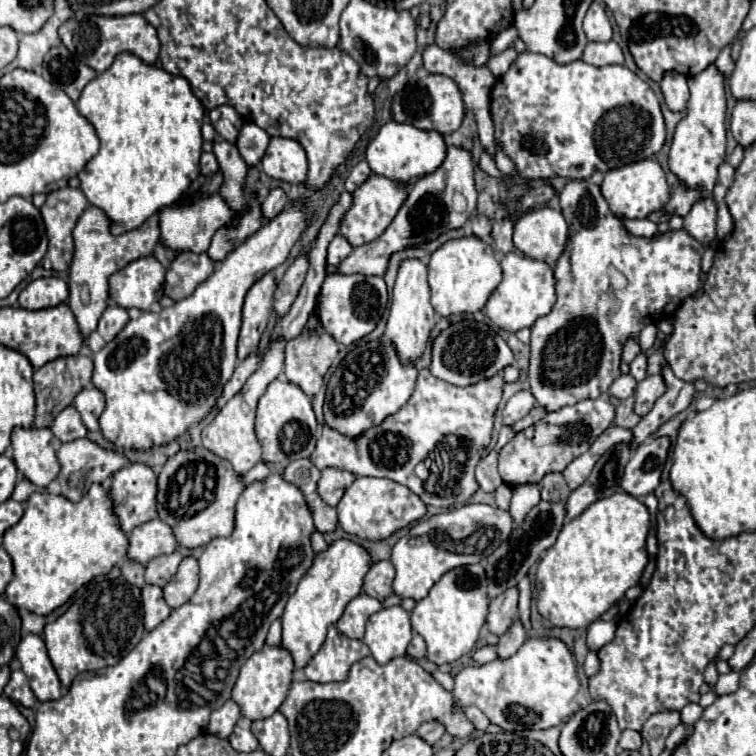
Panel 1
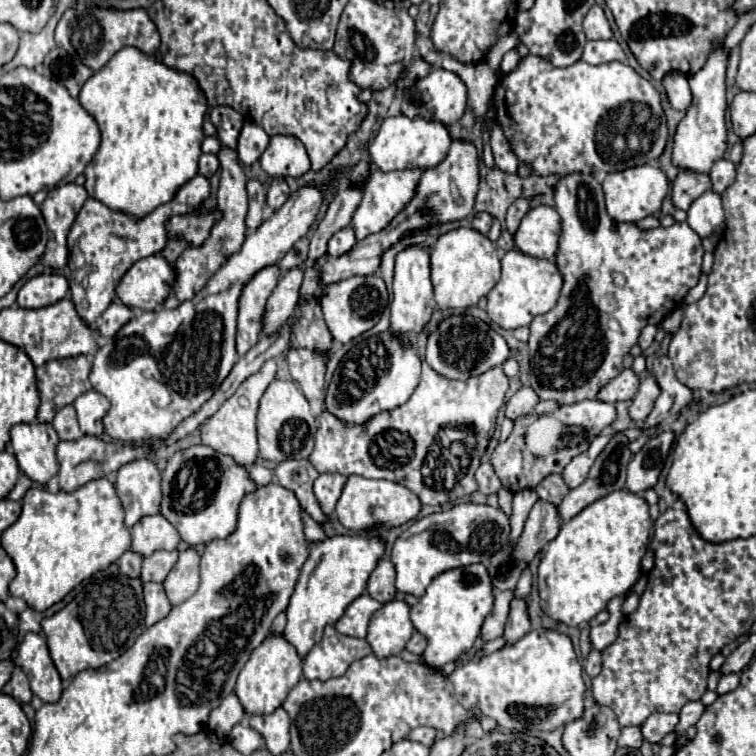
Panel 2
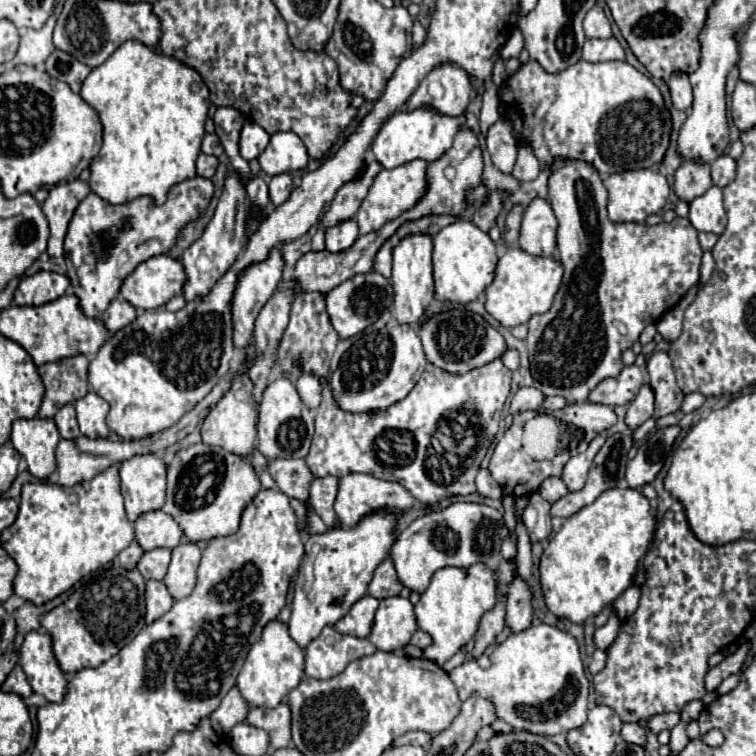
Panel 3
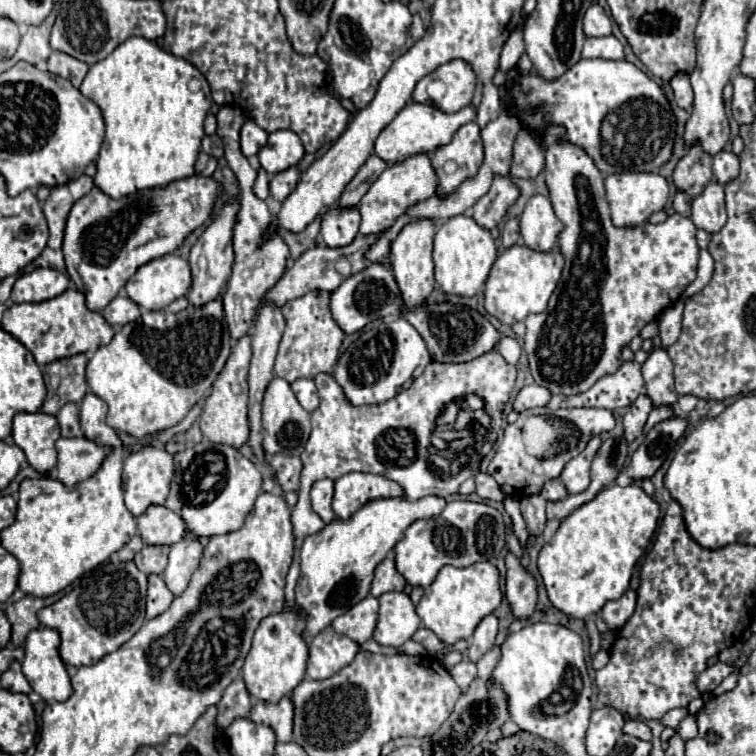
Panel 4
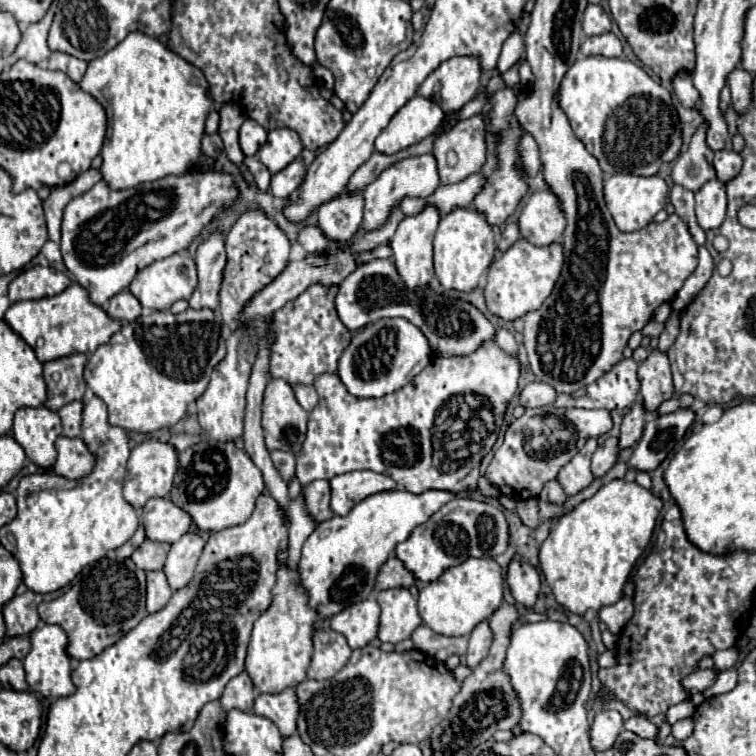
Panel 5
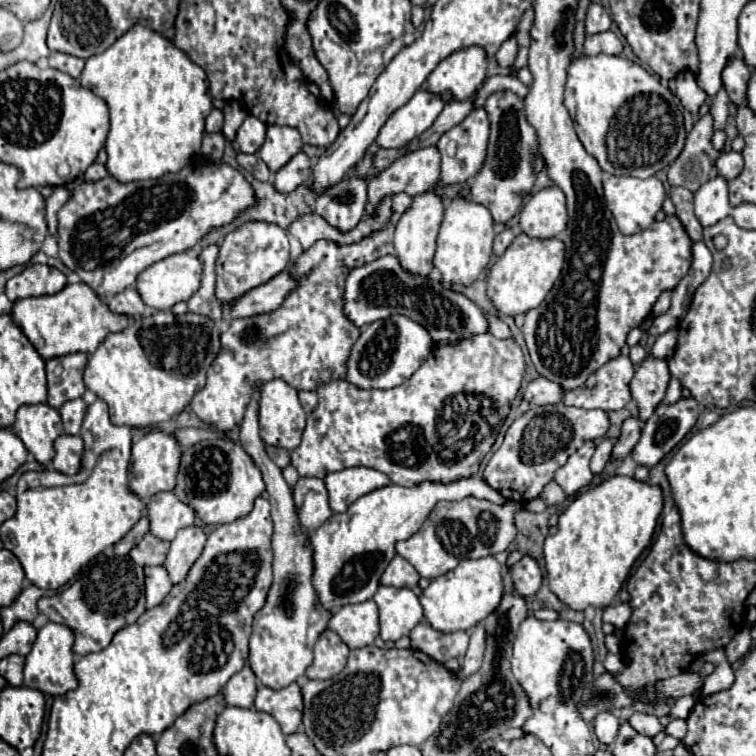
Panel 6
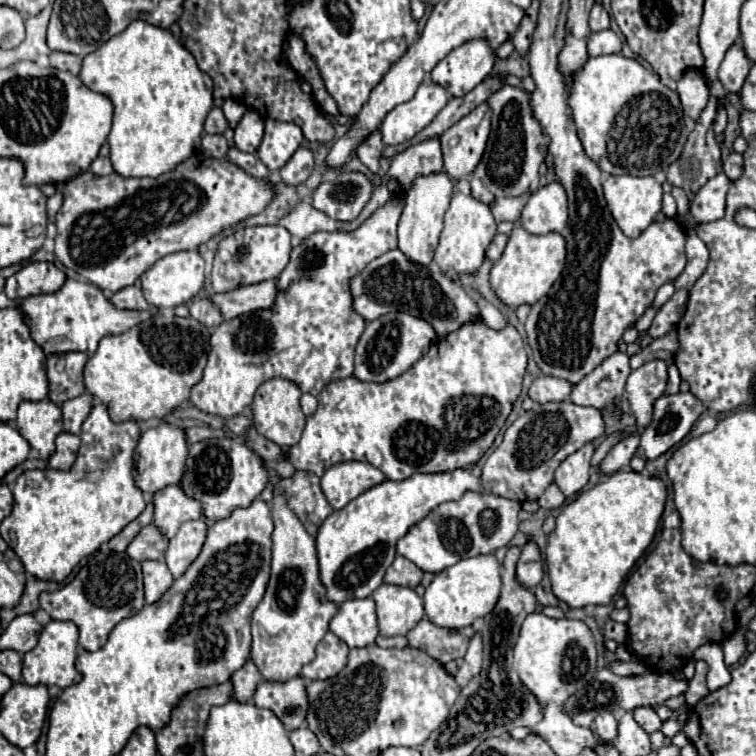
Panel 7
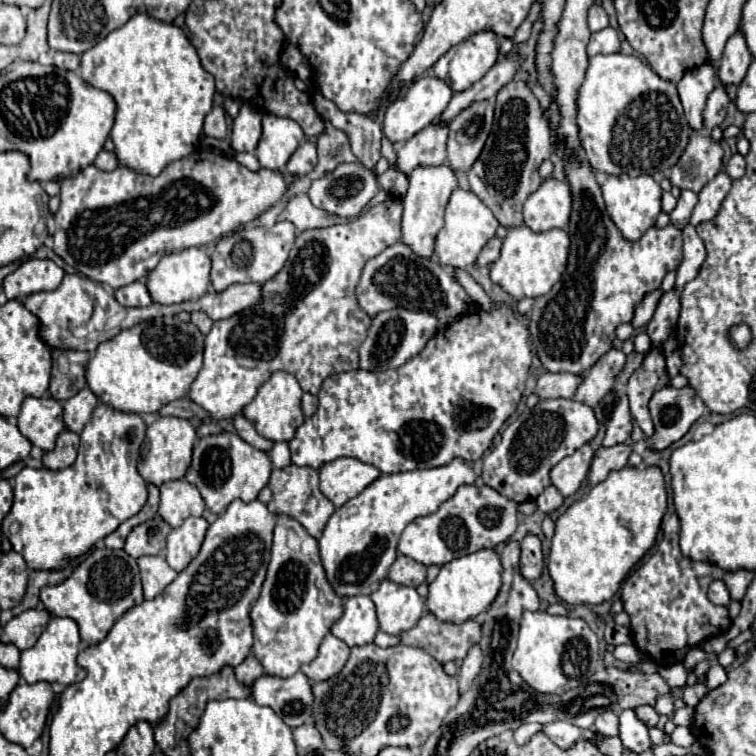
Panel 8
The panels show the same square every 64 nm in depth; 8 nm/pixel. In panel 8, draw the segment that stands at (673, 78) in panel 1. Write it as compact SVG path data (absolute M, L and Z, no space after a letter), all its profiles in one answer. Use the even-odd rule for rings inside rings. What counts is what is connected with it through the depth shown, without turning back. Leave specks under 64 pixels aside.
M710 64L688 70L676 84L684 106L684 116L692 128L702 126L702 108L706 106L708 94L716 86L716 70Z

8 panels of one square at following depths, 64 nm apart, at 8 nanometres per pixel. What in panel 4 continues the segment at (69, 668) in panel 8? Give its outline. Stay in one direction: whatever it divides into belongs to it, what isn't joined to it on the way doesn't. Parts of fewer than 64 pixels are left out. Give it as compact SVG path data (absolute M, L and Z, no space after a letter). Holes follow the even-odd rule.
M52 628L32 630L24 642L22 672L34 692L46 702L68 700L72 688L66 666L58 656L60 636Z

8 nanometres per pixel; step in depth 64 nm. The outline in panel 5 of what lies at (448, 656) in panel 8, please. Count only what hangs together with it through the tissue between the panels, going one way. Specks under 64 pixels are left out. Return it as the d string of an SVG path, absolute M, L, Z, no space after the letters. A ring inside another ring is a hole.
M424 624L414 630L412 642L420 652L424 652L440 662L444 662L450 654L462 656L462 654L466 654L466 648L468 648L466 636L452 636L452 638L442 636L442 634L436 634L432 628L426 628Z

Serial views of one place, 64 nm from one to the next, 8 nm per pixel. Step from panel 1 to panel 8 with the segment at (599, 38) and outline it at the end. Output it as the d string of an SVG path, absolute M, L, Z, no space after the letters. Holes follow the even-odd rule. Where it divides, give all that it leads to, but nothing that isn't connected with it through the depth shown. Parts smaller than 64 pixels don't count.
M592 4L588 10L588 28L592 32L598 32L606 26L608 26L608 14L604 12L604 8L600 4Z

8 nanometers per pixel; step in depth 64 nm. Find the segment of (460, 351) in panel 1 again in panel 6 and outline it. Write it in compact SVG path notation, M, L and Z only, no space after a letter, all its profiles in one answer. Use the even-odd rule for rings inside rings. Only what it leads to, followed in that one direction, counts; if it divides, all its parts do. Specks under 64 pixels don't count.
M392 254L368 262L360 268L354 268L346 276L342 310L344 316L358 328L394 314L408 316L410 320L422 324L428 330L436 346L456 344L464 338L472 338L488 332L488 320L472 300L468 300L458 292L446 290L442 282L422 276L410 276L408 272L402 272L398 258Z

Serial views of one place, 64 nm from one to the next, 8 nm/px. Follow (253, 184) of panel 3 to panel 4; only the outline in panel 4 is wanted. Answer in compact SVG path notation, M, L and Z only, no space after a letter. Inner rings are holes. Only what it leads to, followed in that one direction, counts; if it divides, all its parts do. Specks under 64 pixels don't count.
M260 168L260 172L258 172L258 178L256 178L252 190L254 190L254 194L256 194L260 200L266 200L266 198L270 196L270 192L268 192L268 176L266 176L266 172L264 172L262 168Z

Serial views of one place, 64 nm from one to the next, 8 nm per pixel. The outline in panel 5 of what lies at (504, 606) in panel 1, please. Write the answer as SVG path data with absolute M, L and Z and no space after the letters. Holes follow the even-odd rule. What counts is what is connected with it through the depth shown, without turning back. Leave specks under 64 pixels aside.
M488 620L480 622L474 628L474 632L470 634L470 646L468 646L468 654L466 654L466 664L470 668L474 668L486 656L486 652L490 650L492 640L494 640L494 634L492 634L490 622Z

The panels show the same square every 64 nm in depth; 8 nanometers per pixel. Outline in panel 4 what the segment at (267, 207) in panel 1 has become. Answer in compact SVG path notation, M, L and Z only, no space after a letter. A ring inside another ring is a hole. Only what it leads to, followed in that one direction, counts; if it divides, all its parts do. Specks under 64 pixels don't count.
M288 168L284 172L274 174L270 180L272 198L276 198L278 202L284 202L288 198L288 194L296 188L296 182L298 182L298 170L296 168Z

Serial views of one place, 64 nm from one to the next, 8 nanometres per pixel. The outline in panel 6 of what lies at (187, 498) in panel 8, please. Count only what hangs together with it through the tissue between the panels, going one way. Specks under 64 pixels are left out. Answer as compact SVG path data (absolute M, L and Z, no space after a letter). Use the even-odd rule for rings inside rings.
M158 492L146 504L146 516L150 520L150 534L160 540L172 542L178 530L196 524L194 510L182 504L174 492Z

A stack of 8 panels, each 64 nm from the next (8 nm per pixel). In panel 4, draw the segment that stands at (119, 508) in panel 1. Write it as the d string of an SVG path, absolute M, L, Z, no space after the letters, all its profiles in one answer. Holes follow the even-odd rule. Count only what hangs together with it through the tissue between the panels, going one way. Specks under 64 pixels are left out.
M142 448L140 452L134 452L126 456L124 470L122 470L122 490L124 490L124 502L126 508L132 512L132 516L140 516L148 506L152 504L164 504L168 496L168 484L174 472L172 456L162 448Z

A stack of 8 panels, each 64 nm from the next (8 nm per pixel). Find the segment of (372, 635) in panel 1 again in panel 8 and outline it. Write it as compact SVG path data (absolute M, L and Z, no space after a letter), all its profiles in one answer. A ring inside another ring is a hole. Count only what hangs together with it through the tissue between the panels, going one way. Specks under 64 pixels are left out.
M384 580L370 598L376 604L380 630L386 634L402 634L414 628L426 612L424 598L420 598L414 588L390 580Z

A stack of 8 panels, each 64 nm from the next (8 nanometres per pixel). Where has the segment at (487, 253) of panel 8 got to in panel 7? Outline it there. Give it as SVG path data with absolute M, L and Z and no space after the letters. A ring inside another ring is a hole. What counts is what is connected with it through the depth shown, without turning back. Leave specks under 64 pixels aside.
M496 234L494 240L492 240L492 244L490 244L490 248L488 248L488 252L486 252L486 258L494 260L494 262L500 260L500 256L502 256L502 252L506 248L506 242L508 242L506 234Z

